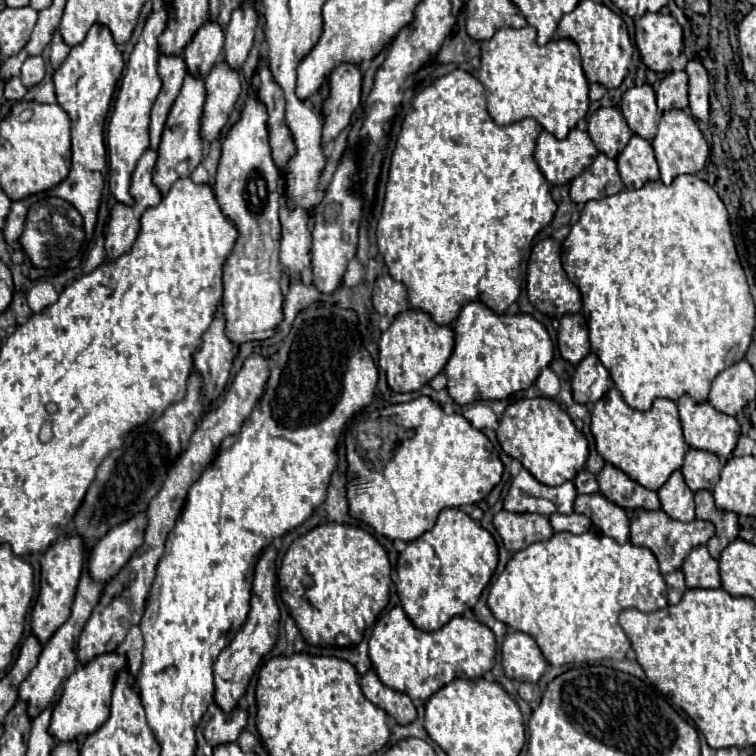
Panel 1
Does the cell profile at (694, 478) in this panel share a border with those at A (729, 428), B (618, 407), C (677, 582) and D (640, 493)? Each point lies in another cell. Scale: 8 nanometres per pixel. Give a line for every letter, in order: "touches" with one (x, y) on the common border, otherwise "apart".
A: touches (708, 451)
B: touches (683, 458)
C: apart
D: apart

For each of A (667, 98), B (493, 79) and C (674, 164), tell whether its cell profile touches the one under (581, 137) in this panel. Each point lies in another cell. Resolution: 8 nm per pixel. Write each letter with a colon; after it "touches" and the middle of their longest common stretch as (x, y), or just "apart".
A: apart
B: touches (556, 137)
C: apart

